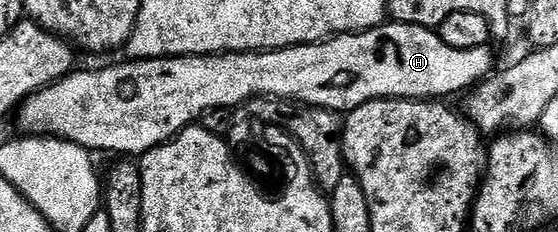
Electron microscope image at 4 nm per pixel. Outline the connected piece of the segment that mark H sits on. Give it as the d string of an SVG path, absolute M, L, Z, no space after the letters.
M384 23L376 29L367 29L364 33L345 33L336 35L325 41L317 41L313 45L291 45L287 49L269 49L262 53L211 53L207 57L154 57L148 61L138 59L124 60L124 65L111 65L108 69L91 69L88 73L76 71L60 81L32 93L17 110L19 117L19 133L33 137L57 137L60 141L71 141L88 151L104 149L107 153L119 153L115 155L142 155L163 145L182 131L202 118L210 109L234 110L241 107L246 101L254 101L256 97L273 97L280 101L293 101L301 105L310 105L313 109L330 109L332 113L346 114L352 109L361 107L370 101L386 101L388 99L451 99L454 93L462 94L470 91L476 85L487 80L493 72L491 66L491 53L487 45L473 47L469 51L457 51L457 47L449 47L438 35L434 28L426 29L420 25L401 25L398 23Z

